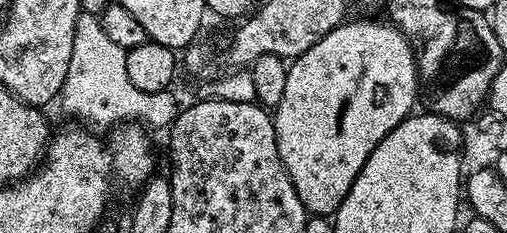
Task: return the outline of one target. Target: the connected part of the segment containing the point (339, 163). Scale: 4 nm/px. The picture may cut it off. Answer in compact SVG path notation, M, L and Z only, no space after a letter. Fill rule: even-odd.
M358 19L355 23L350 22L344 21L336 29L332 29L323 39L316 41L312 49L308 49L289 64L284 95L272 111L280 161L296 189L296 197L300 197L310 215L330 217L340 209L344 197L348 197L348 189L352 189L352 181L356 181L360 169L364 169L364 161L368 161L372 149L376 149L376 145L380 145L380 141L384 141L384 137L388 137L388 133L392 133L392 129L396 129L396 125L400 125L400 121L404 121L415 110L414 102L420 99L418 61L414 58L414 50L411 49L409 41L402 36L402 32L389 21L373 23L370 19Z

